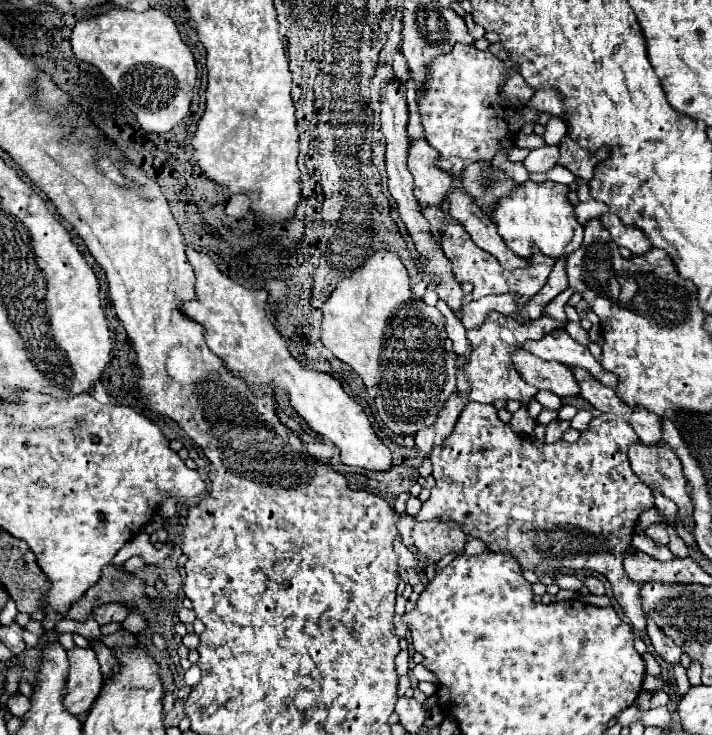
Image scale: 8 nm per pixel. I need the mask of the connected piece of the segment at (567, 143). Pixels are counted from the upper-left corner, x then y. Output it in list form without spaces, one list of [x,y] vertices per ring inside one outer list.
[[[566,135],[560,141],[558,163],[564,165],[566,169],[570,169],[576,177],[582,177],[584,181],[590,181],[594,177],[596,165],[604,163],[604,159],[608,159],[608,149],[600,149],[600,151],[596,151],[596,155],[592,155],[584,147],[580,147],[570,135]]]

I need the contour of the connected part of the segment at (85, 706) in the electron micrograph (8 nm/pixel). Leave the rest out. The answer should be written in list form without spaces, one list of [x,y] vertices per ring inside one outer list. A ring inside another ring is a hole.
[[[74,647],[68,651],[70,661],[70,675],[68,675],[68,695],[64,697],[66,709],[82,717],[92,707],[96,695],[102,689],[102,673],[96,659],[96,653],[92,649],[80,649]]]

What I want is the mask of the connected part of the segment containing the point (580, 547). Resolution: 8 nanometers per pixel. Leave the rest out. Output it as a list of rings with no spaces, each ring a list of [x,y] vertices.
[[[468,403],[462,411],[452,435],[444,447],[434,447],[432,465],[436,485],[430,499],[422,505],[416,521],[454,521],[468,537],[482,539],[490,551],[512,553],[522,569],[548,571],[548,569],[590,569],[602,573],[610,585],[614,599],[622,607],[632,625],[632,633],[640,639],[646,637],[646,617],[640,605],[640,583],[628,579],[622,559],[632,545],[634,525],[638,515],[654,505],[652,491],[632,473],[626,449],[636,443],[634,429],[620,415],[602,413],[592,419],[590,429],[580,435],[576,443],[558,441],[554,445],[532,445],[528,437],[516,435],[512,427],[498,419],[494,405]]]

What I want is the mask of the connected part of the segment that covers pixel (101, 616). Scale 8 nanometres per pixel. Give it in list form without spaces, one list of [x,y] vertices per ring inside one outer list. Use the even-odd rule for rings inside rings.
[[[108,603],[102,607],[96,607],[92,611],[92,617],[98,621],[98,625],[106,625],[106,623],[122,623],[126,619],[126,609],[122,609],[120,603]]]

